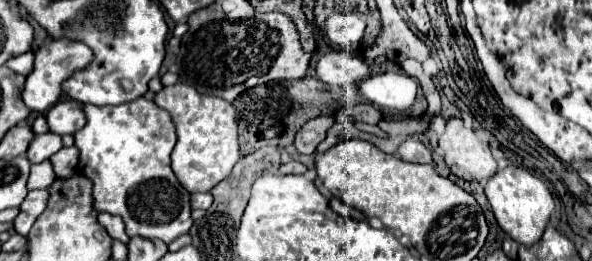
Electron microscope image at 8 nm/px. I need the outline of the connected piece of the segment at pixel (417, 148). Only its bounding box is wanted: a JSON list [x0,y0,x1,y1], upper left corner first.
[397,138,431,164]

